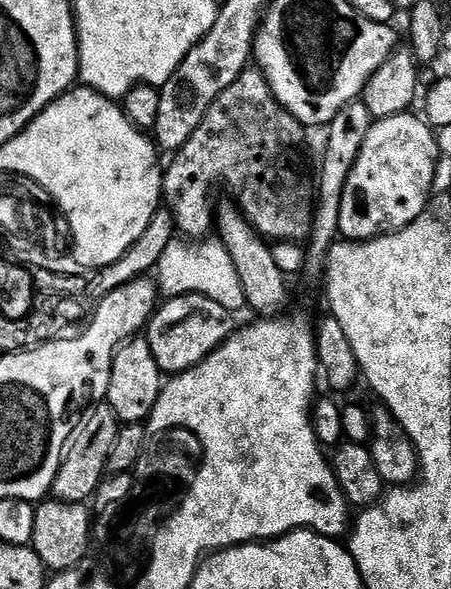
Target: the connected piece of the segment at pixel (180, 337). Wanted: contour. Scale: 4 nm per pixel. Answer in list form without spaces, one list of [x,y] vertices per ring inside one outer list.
[[[201,294],[170,297],[163,303],[152,313],[145,329],[150,352],[162,373],[182,374],[194,368],[232,334],[228,310]]]

